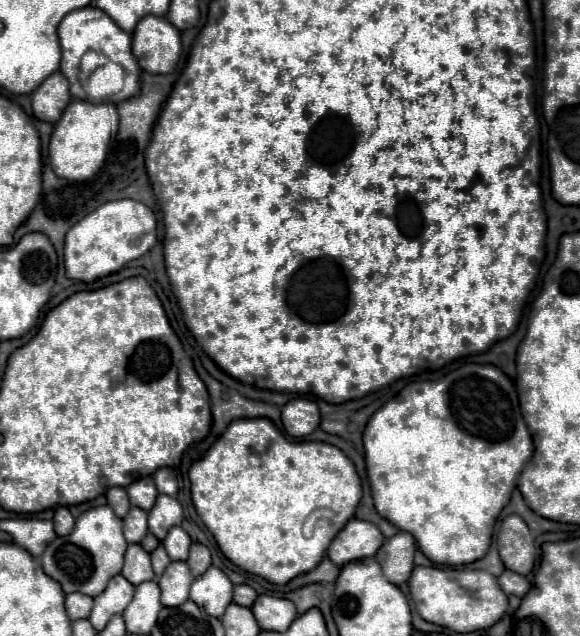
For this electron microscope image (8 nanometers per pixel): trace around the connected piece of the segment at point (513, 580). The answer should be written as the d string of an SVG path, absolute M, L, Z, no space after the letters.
M503 570L503 574L497 578L499 586L503 588L505 594L515 594L515 596L525 596L529 590L529 582L525 576L519 576L517 572Z

